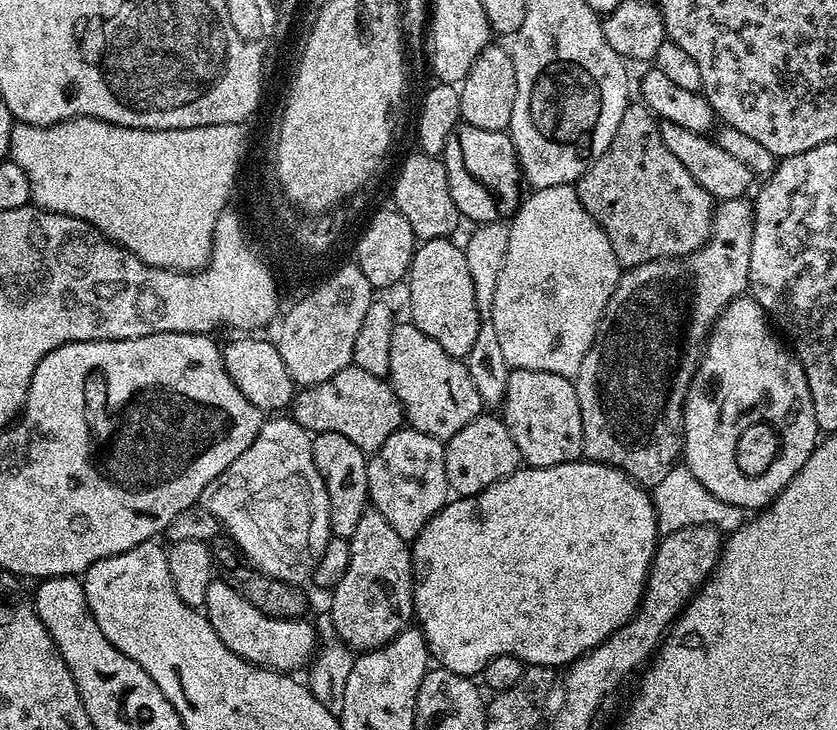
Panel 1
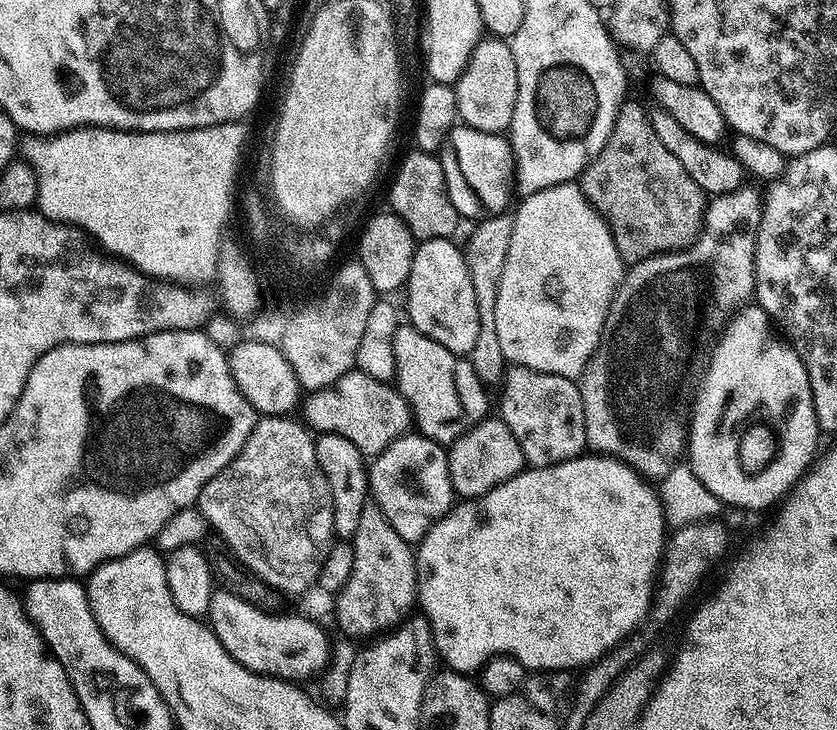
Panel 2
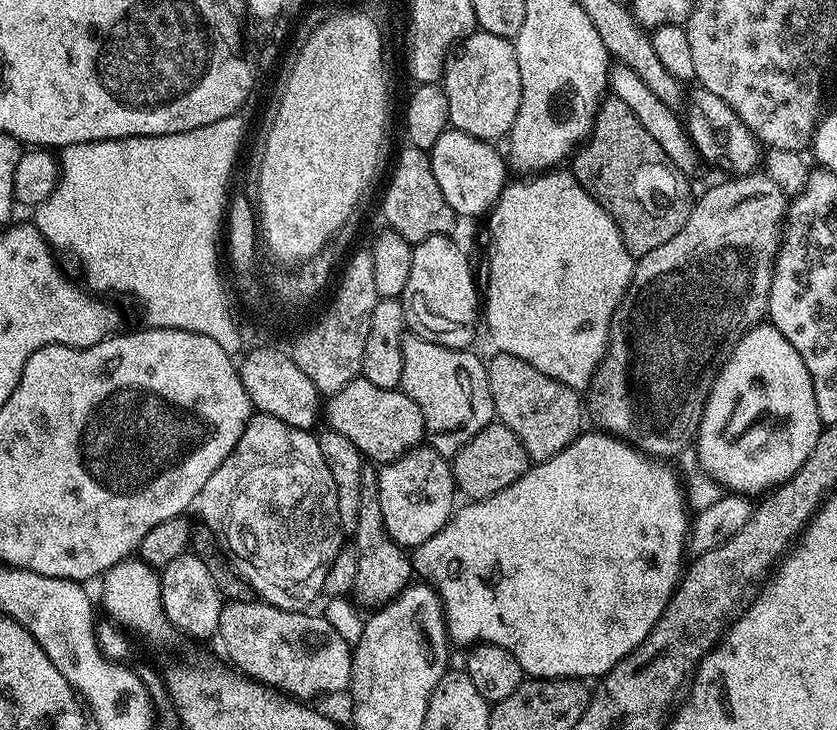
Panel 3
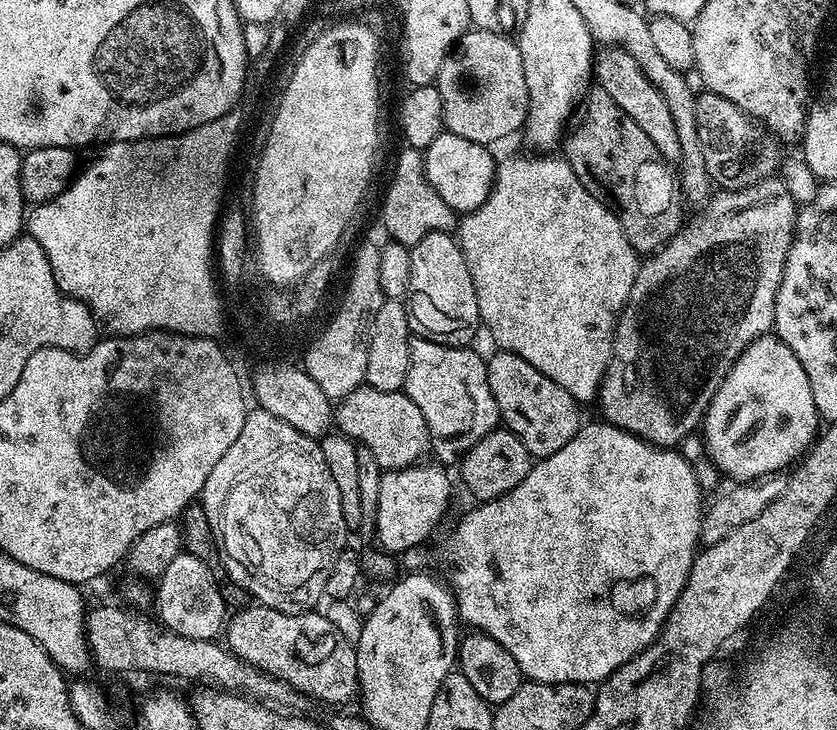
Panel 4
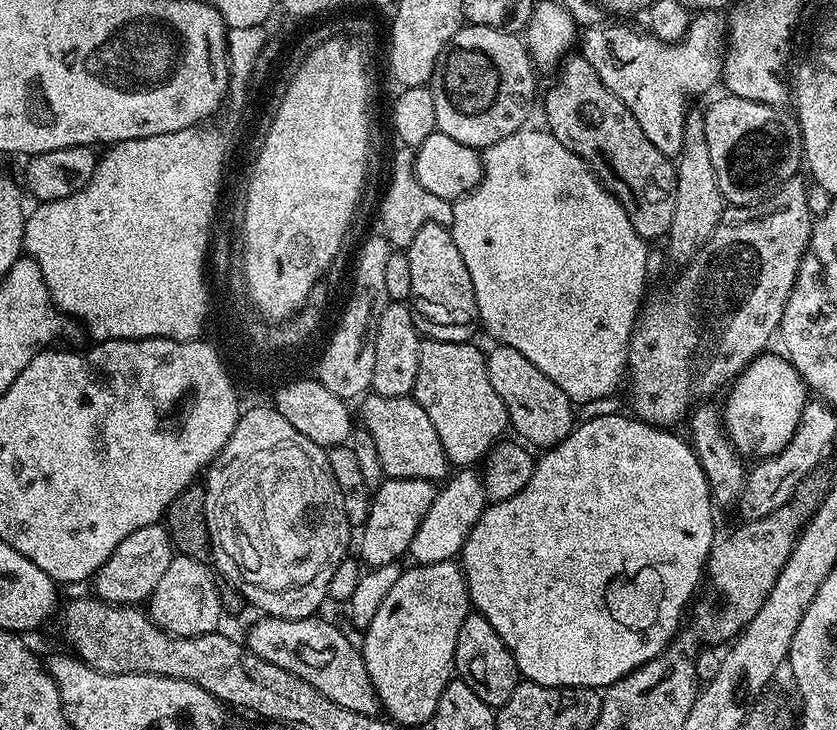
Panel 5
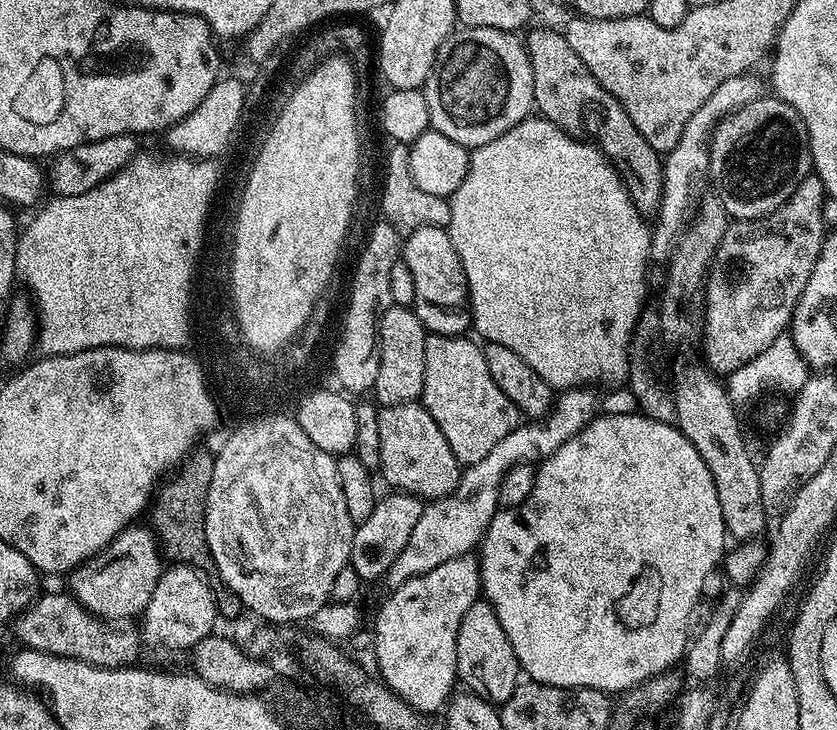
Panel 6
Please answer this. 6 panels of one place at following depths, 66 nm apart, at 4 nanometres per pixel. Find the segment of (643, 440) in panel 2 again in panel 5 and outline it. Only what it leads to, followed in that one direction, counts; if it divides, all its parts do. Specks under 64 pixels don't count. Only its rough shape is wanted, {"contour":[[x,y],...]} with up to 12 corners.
{"contour":[[809,181],[732,206],[628,343],[657,428],[765,351],[810,242]]}

